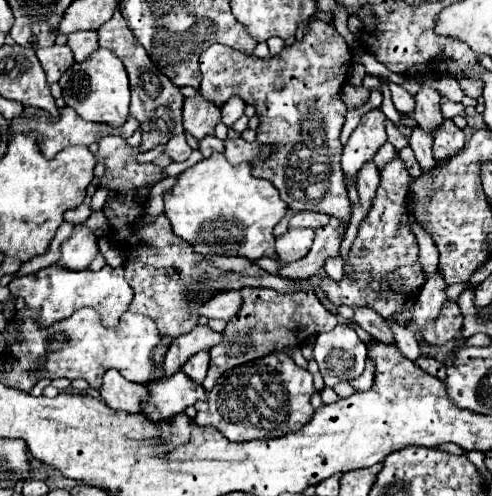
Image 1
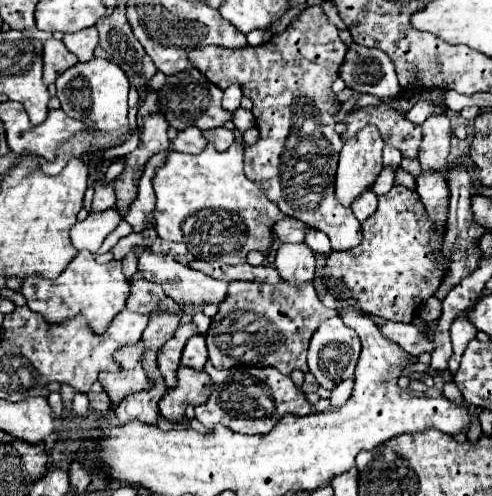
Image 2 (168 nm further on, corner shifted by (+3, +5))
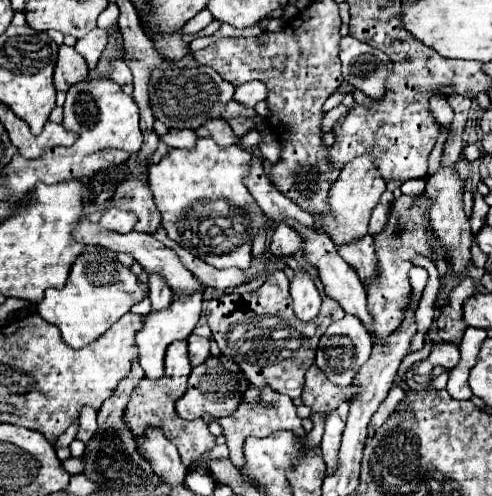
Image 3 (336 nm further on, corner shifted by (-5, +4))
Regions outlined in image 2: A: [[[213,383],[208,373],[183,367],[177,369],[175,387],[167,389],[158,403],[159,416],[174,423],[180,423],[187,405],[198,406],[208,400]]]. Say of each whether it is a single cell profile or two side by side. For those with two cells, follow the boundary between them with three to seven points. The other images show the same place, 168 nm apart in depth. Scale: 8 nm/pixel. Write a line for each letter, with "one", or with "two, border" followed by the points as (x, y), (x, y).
A: one

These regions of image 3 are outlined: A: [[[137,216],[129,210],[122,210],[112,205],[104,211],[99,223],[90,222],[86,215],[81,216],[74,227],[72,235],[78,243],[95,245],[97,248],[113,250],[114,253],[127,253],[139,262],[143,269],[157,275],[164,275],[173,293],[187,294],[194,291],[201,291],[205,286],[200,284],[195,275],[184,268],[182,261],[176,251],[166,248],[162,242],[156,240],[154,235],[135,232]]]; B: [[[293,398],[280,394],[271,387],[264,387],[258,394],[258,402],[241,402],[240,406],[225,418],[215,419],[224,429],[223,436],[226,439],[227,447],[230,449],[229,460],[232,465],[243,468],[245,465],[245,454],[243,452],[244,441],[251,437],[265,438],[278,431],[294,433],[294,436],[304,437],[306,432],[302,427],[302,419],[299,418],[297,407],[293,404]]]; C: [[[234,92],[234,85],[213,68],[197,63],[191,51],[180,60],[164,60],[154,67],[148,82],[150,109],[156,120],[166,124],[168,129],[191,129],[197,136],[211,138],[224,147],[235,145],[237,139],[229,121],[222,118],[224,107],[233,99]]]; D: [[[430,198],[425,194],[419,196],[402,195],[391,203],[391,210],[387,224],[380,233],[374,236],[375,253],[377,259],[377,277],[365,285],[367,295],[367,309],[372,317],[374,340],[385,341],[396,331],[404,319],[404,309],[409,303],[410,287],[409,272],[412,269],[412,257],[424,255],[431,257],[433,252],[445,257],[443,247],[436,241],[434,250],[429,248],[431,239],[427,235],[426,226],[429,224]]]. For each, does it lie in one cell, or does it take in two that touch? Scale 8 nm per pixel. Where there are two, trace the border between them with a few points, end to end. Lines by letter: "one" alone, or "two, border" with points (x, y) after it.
A: two, border (99, 223), (101, 227), (109, 230), (122, 233), (133, 231)
B: one
C: two, border (221, 118), (209, 118), (193, 131)
D: one

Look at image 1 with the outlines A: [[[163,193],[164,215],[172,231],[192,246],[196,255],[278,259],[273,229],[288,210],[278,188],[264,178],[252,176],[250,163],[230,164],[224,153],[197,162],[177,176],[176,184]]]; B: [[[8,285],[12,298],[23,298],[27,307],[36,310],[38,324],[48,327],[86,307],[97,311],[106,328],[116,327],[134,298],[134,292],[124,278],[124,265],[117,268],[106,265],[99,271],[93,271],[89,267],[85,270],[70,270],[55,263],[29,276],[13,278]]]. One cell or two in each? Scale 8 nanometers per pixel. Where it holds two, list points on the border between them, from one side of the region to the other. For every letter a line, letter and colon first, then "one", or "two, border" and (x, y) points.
A: one
B: one

